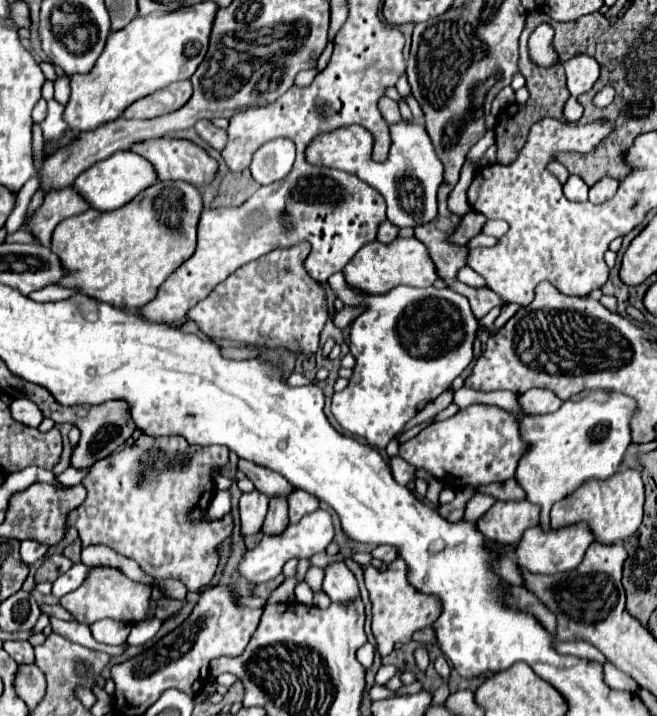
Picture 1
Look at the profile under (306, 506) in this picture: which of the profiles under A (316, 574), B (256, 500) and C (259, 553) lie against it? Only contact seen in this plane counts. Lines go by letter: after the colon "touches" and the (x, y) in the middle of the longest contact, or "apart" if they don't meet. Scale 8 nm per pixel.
A: apart
B: apart
C: touches (304, 515)

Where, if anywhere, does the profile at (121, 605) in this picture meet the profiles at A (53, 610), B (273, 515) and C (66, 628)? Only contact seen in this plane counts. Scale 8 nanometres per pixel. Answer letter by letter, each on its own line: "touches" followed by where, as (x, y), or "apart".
A: touches (66, 610)
B: apart
C: touches (80, 622)

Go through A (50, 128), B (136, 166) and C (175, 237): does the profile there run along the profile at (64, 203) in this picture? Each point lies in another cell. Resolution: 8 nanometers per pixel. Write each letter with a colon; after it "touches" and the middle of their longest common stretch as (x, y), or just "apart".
A: apart
B: touches (80, 196)
C: touches (64, 219)

